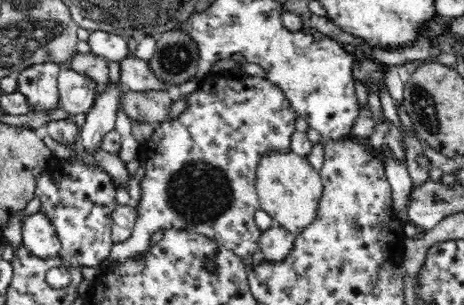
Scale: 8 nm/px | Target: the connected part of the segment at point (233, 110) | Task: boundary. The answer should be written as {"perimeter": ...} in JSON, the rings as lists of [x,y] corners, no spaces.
{"perimeter":[[[207,72],[190,87],[186,97],[188,106],[176,119],[155,125],[151,139],[139,147],[139,161],[145,168],[145,179],[140,183],[141,198],[136,205],[137,219],[132,235],[112,246],[111,263],[125,263],[129,259],[145,256],[151,248],[151,237],[159,229],[192,231],[218,245],[233,251],[249,270],[260,261],[259,239],[261,228],[256,224],[255,213],[260,207],[256,190],[256,172],[261,157],[270,152],[290,153],[291,137],[296,130],[298,114],[285,92],[267,77],[237,78],[229,72]]]}

